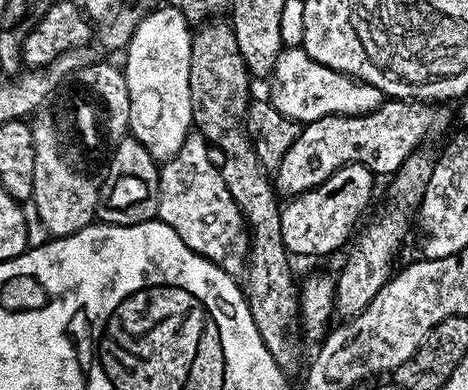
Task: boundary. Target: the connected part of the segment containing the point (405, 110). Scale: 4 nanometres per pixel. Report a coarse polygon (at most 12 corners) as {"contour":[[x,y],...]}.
{"contour":[[386,99],[302,127],[275,169],[292,198],[338,168],[392,174],[449,124],[444,103]]}

